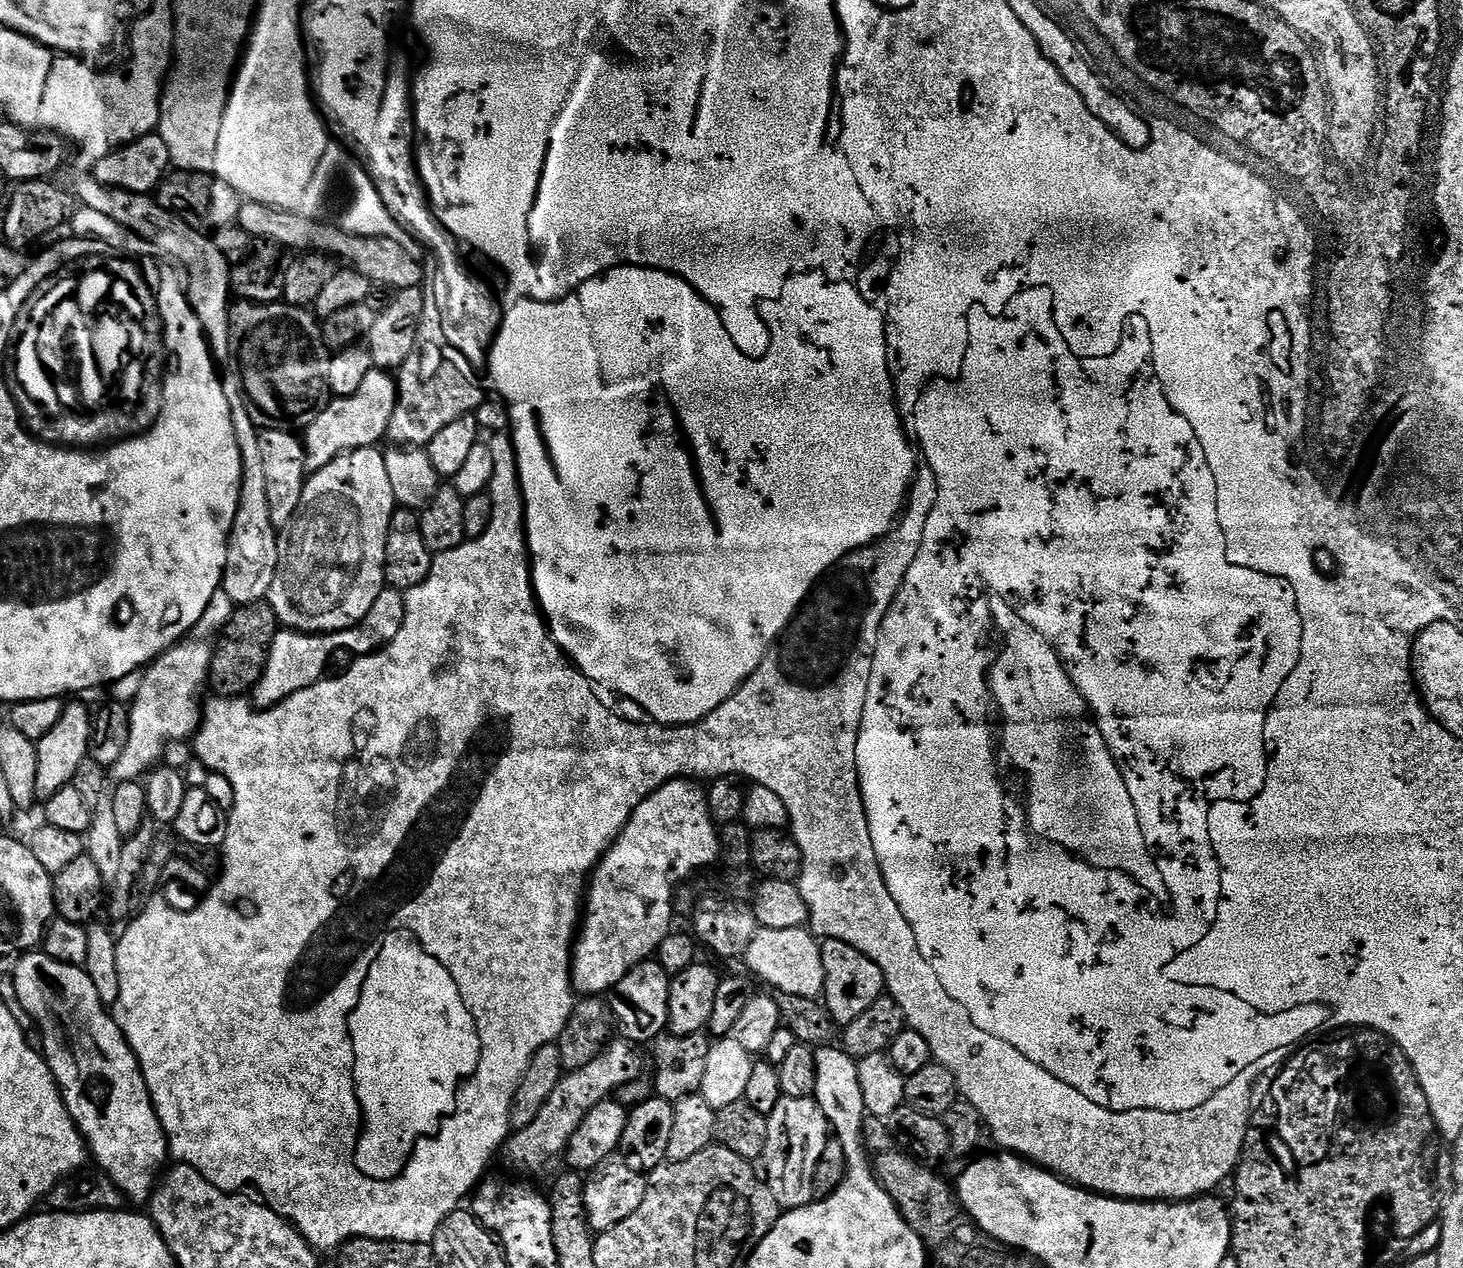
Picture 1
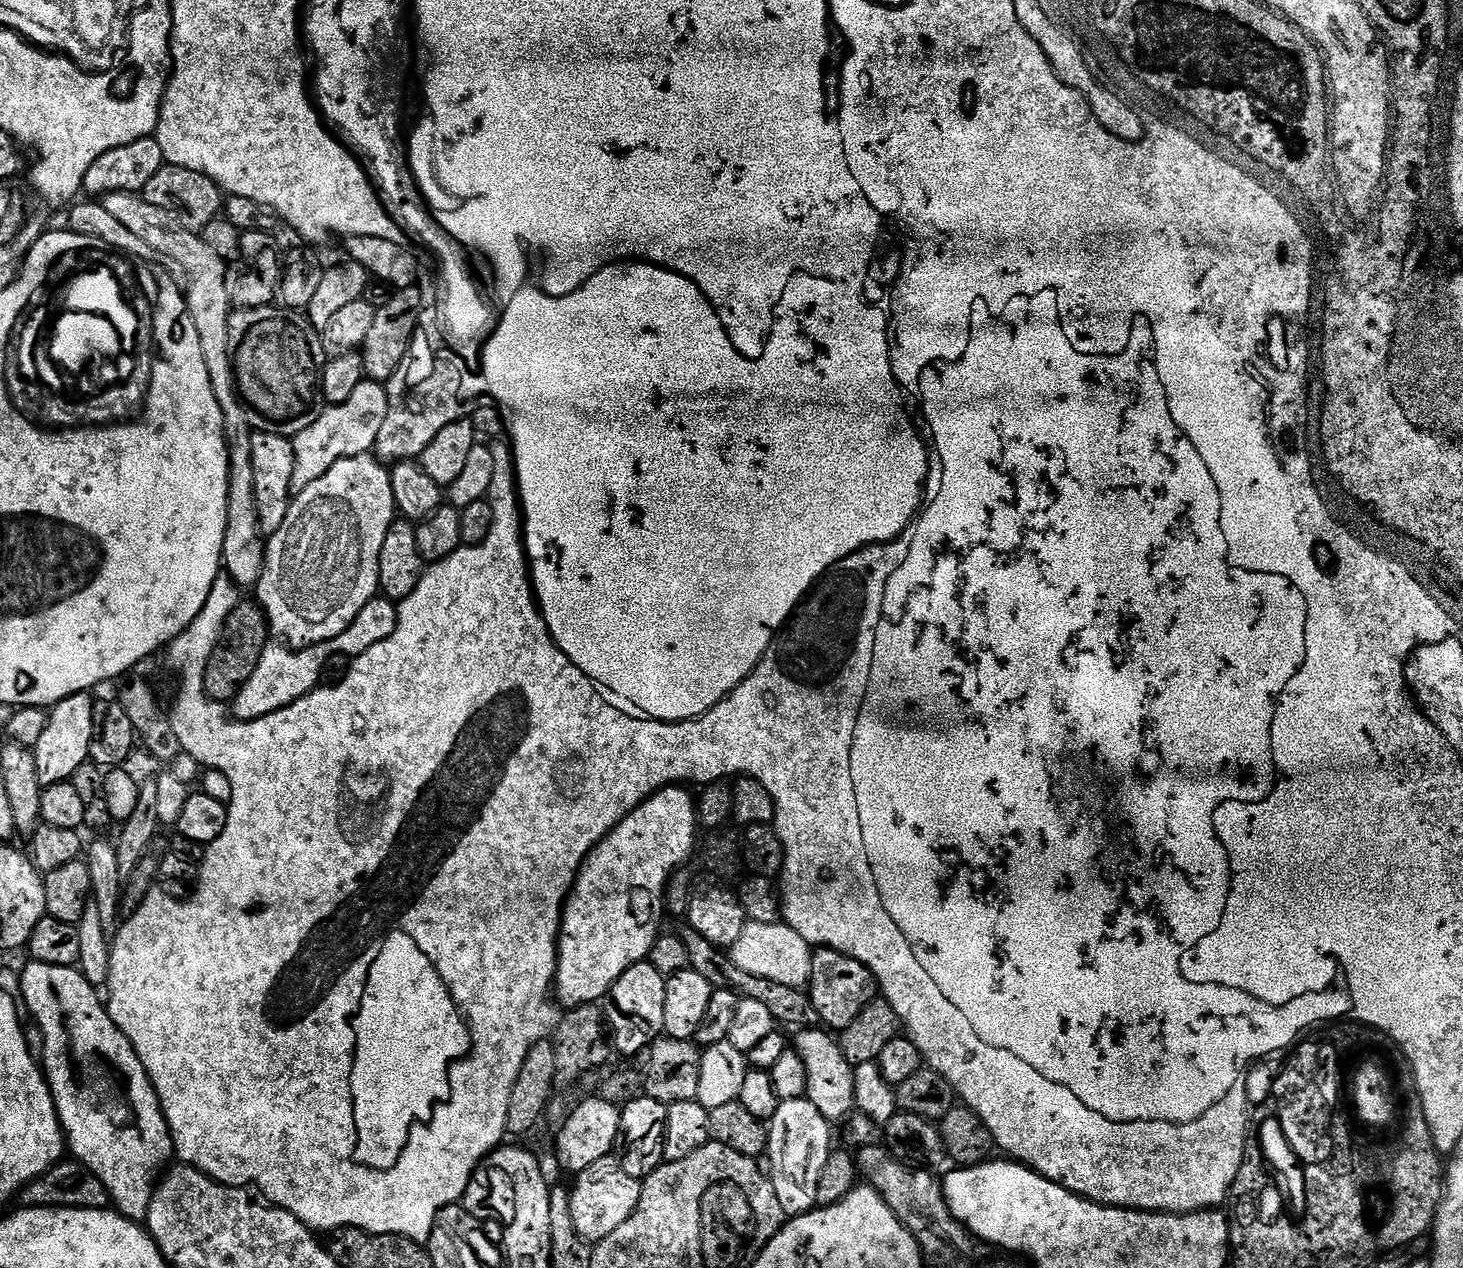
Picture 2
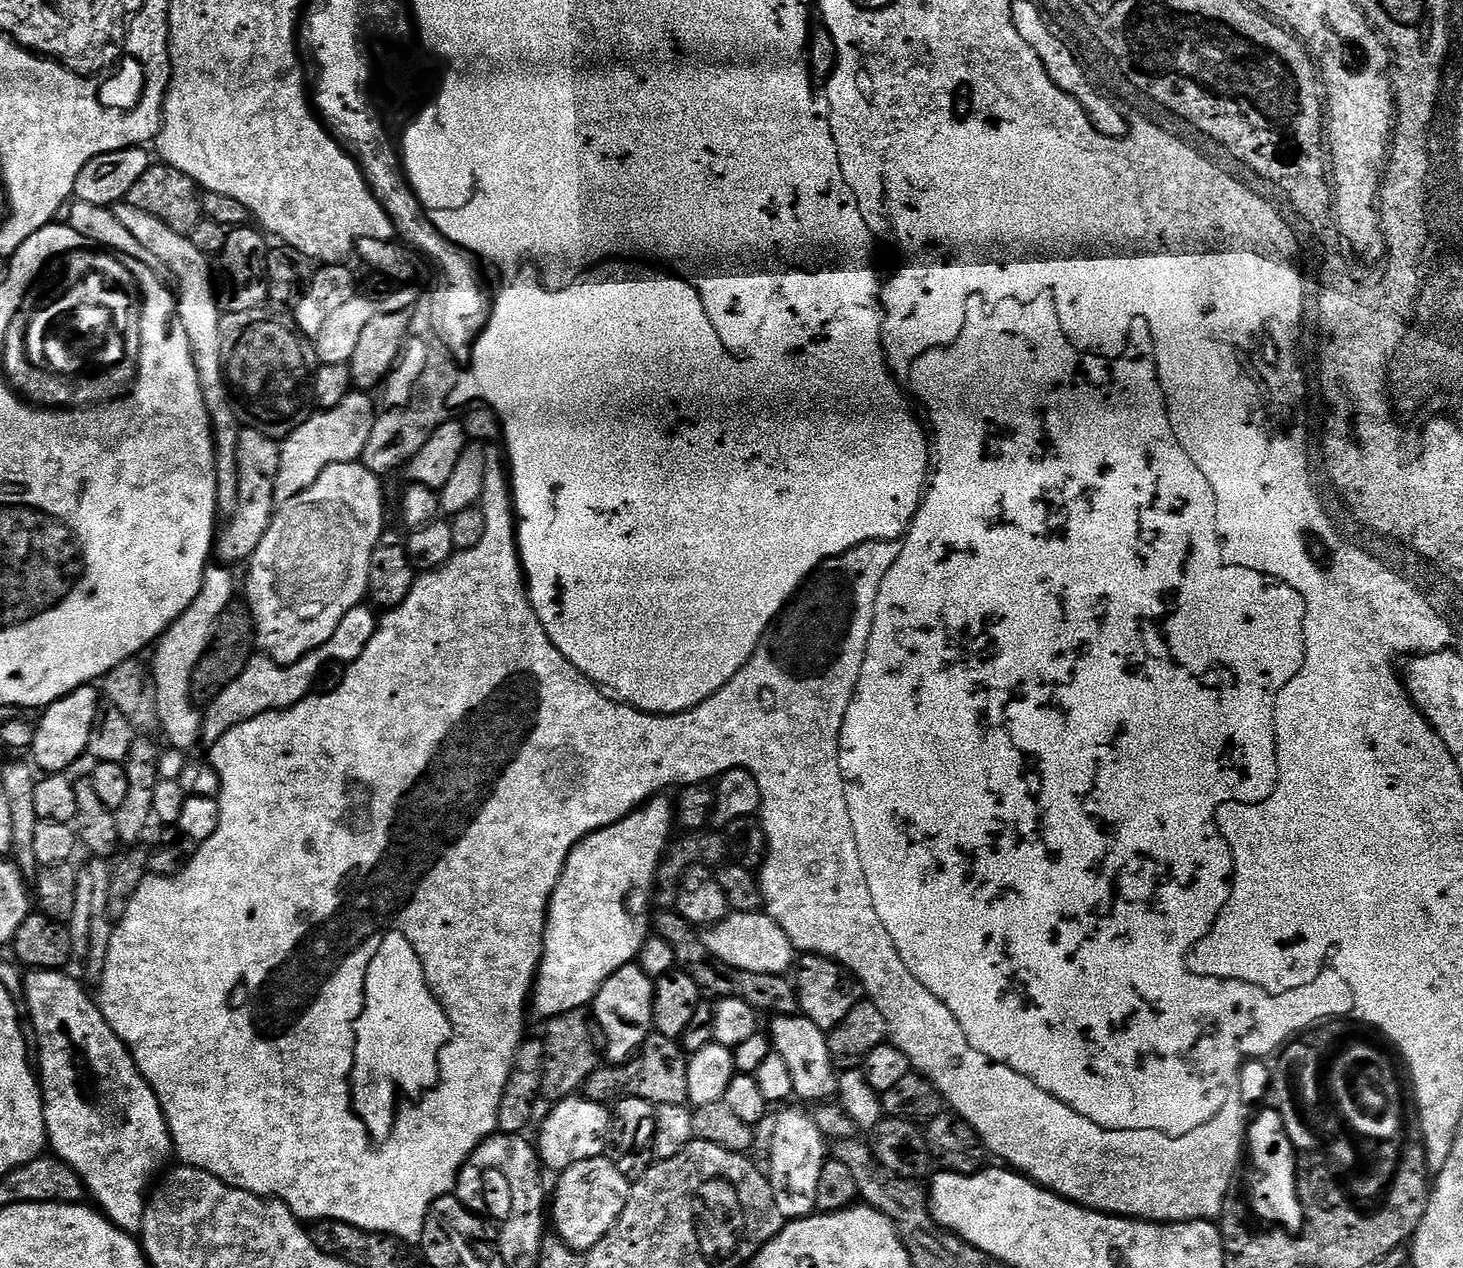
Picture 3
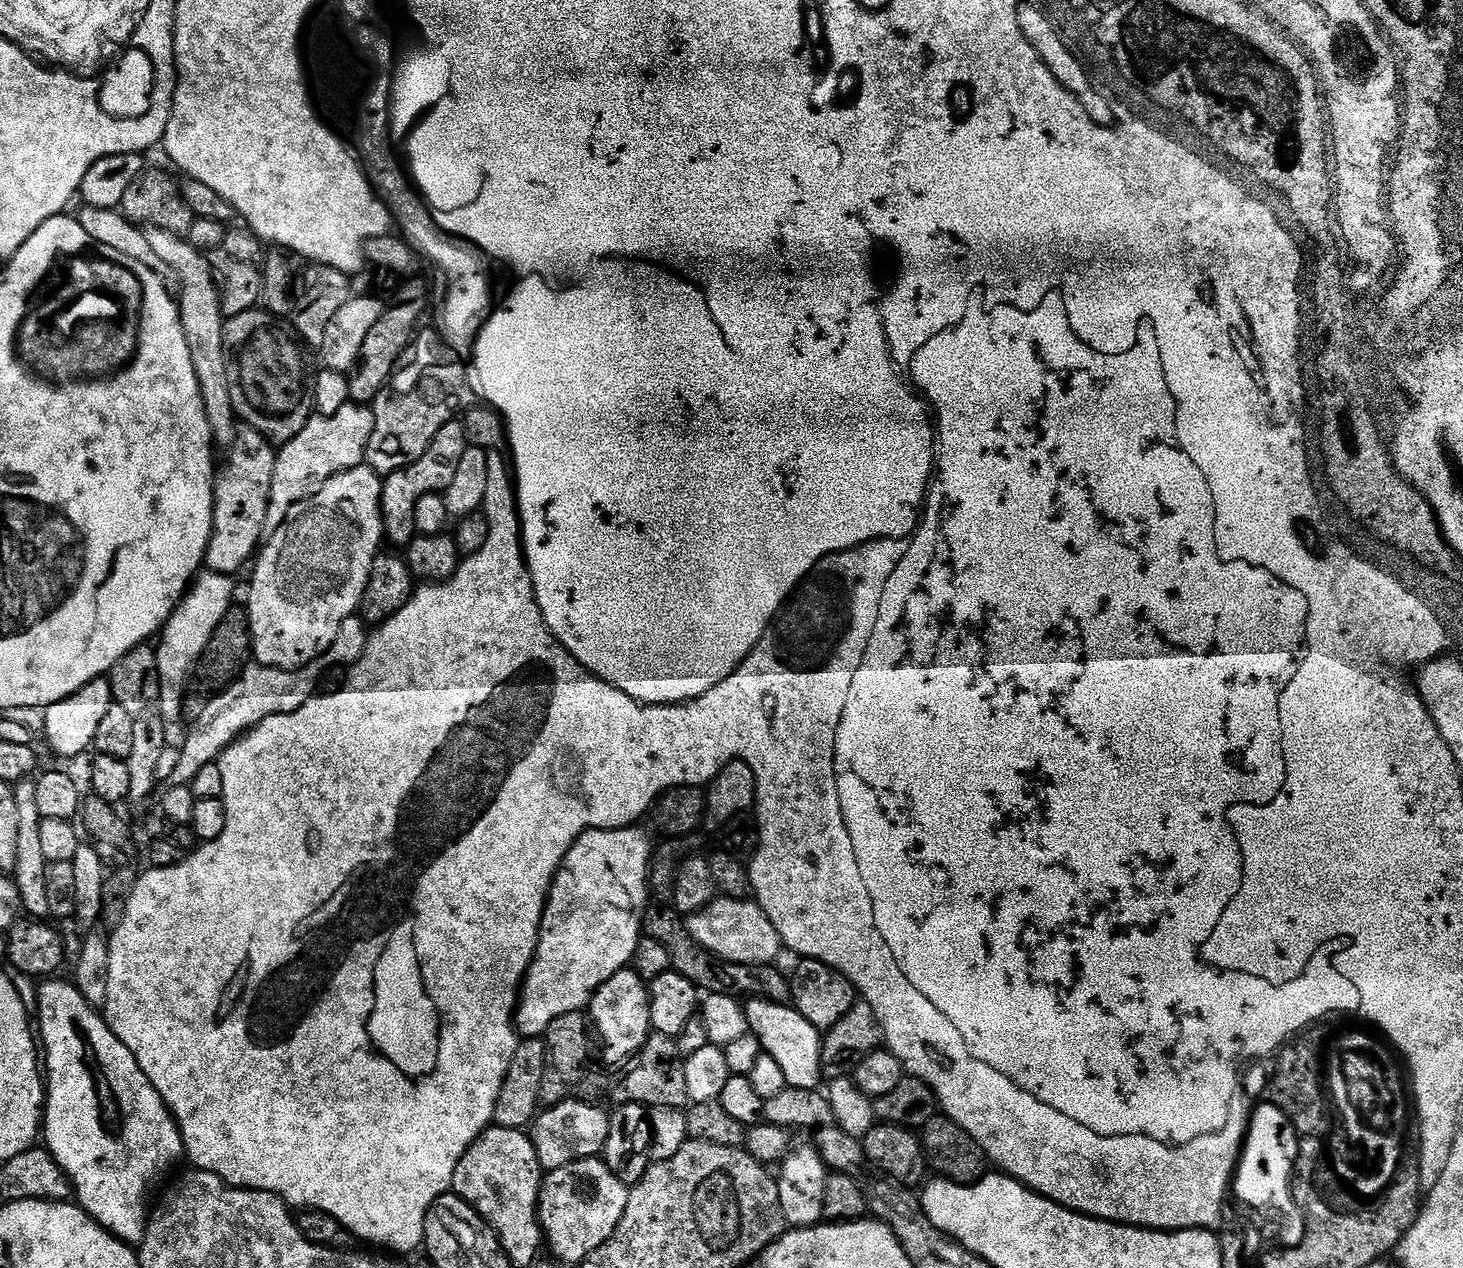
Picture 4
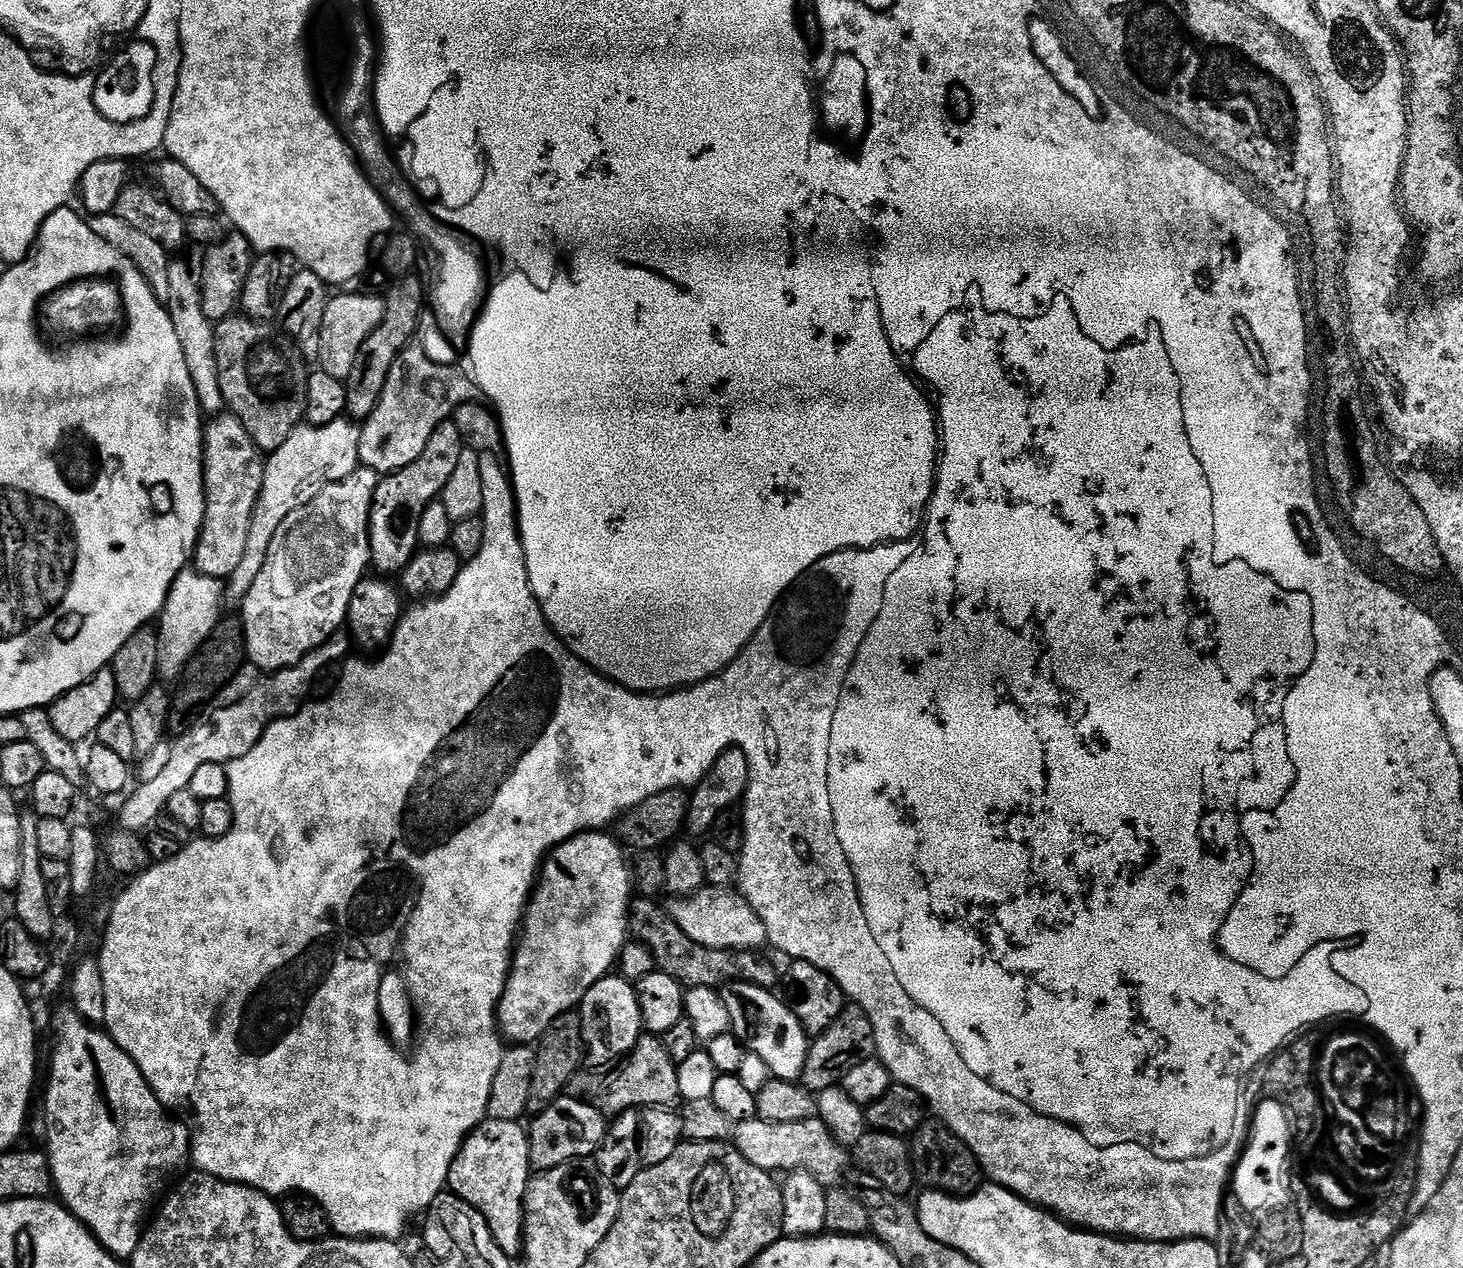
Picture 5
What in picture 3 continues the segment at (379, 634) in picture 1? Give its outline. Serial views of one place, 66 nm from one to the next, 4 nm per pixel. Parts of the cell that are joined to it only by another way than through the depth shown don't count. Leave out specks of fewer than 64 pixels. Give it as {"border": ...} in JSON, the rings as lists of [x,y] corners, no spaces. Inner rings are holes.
{"border":[[[362,603],[350,610],[350,614],[346,614],[339,630],[322,647],[304,656],[296,664],[285,666],[263,654],[253,656],[246,670],[242,670],[242,674],[238,674],[238,678],[234,678],[234,682],[230,682],[230,686],[226,686],[226,690],[222,690],[222,694],[218,694],[216,699],[207,705],[208,712],[206,708],[206,715],[202,720],[203,739],[205,736],[208,742],[215,742],[223,738],[231,728],[250,718],[258,718],[281,708],[293,708],[299,700],[313,691],[312,683],[315,685],[319,681],[325,668],[337,662],[358,659],[366,650],[370,638],[374,638],[377,629],[377,613],[367,603]]]}

